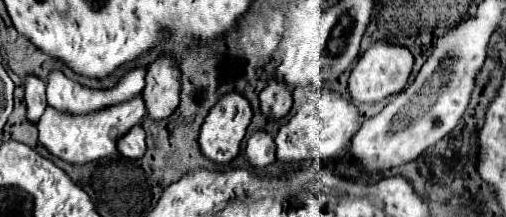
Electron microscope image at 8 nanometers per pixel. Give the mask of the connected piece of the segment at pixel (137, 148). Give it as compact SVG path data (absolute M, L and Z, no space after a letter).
M134 126L134 130L130 130L130 134L122 136L120 142L118 142L118 152L124 156L124 158L130 158L130 160L138 160L144 156L146 152L146 142L144 142L146 134L142 130L142 126Z

